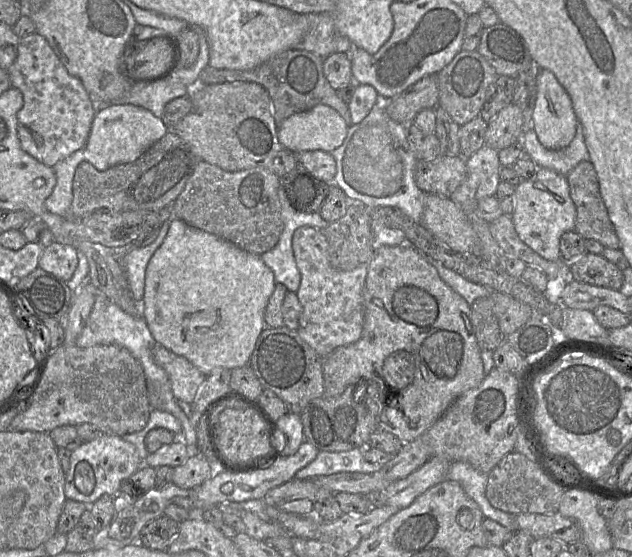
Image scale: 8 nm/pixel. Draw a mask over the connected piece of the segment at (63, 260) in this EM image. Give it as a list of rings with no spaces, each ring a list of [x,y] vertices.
[[[55,241],[47,247],[43,247],[38,262],[38,268],[65,282],[72,278],[77,266],[77,250],[70,245]]]

